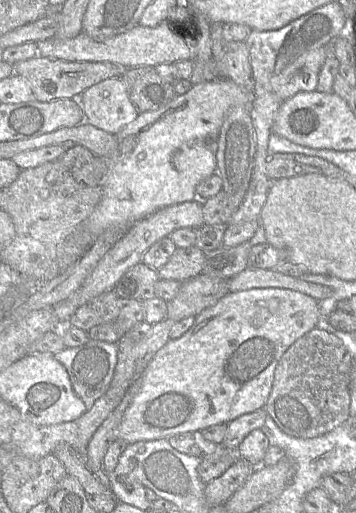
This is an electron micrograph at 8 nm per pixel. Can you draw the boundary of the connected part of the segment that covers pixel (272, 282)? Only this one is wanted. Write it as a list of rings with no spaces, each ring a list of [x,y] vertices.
[[[246,268],[228,280],[229,292],[244,291],[253,288],[284,288],[305,293],[316,300],[332,295],[328,286],[310,283],[301,278],[282,274],[274,269]]]

